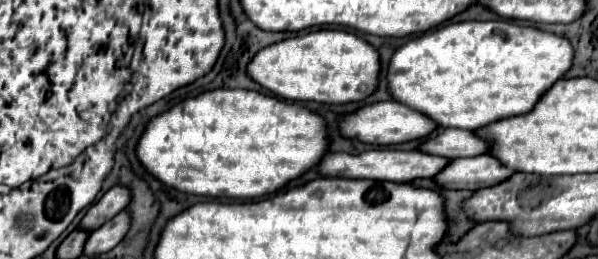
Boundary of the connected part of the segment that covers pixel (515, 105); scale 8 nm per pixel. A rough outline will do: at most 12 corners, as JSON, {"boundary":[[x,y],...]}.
{"boundary":[[459,22],[401,46],[389,92],[441,128],[531,112],[565,36]]}

